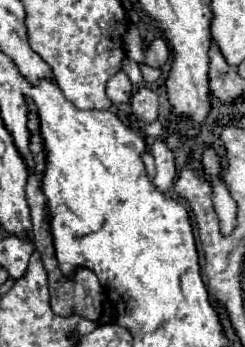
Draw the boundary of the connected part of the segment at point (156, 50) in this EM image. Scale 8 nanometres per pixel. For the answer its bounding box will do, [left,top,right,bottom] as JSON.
[144,38,170,68]

